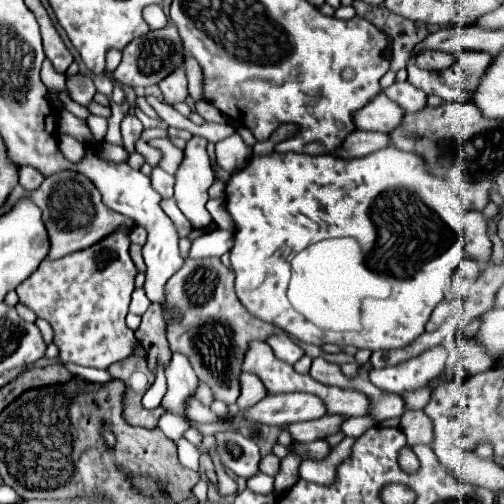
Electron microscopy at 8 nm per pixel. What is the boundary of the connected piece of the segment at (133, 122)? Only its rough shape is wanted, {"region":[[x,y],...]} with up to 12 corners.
{"region":[[125,116],[121,122],[123,146],[135,152],[143,124],[137,116]]}

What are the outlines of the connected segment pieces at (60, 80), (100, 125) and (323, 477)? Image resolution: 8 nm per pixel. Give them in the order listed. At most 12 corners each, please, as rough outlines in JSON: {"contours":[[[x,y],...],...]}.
{"contours":[[[49,58],[43,60],[41,80],[53,92],[67,90]],[[89,116],[95,140],[103,142],[107,120]],[[345,438],[321,460],[305,460],[299,479],[335,484],[337,466],[351,456],[355,440]]]}

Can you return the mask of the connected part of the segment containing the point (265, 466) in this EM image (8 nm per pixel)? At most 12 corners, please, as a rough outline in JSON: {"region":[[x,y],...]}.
{"region":[[267,454],[259,462],[259,472],[275,476],[279,458]]}

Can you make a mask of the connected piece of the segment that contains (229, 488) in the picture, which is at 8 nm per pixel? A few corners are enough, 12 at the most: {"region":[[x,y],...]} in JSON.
{"region":[[215,447],[209,454],[215,466],[221,496],[235,494],[237,484],[226,473]]}

